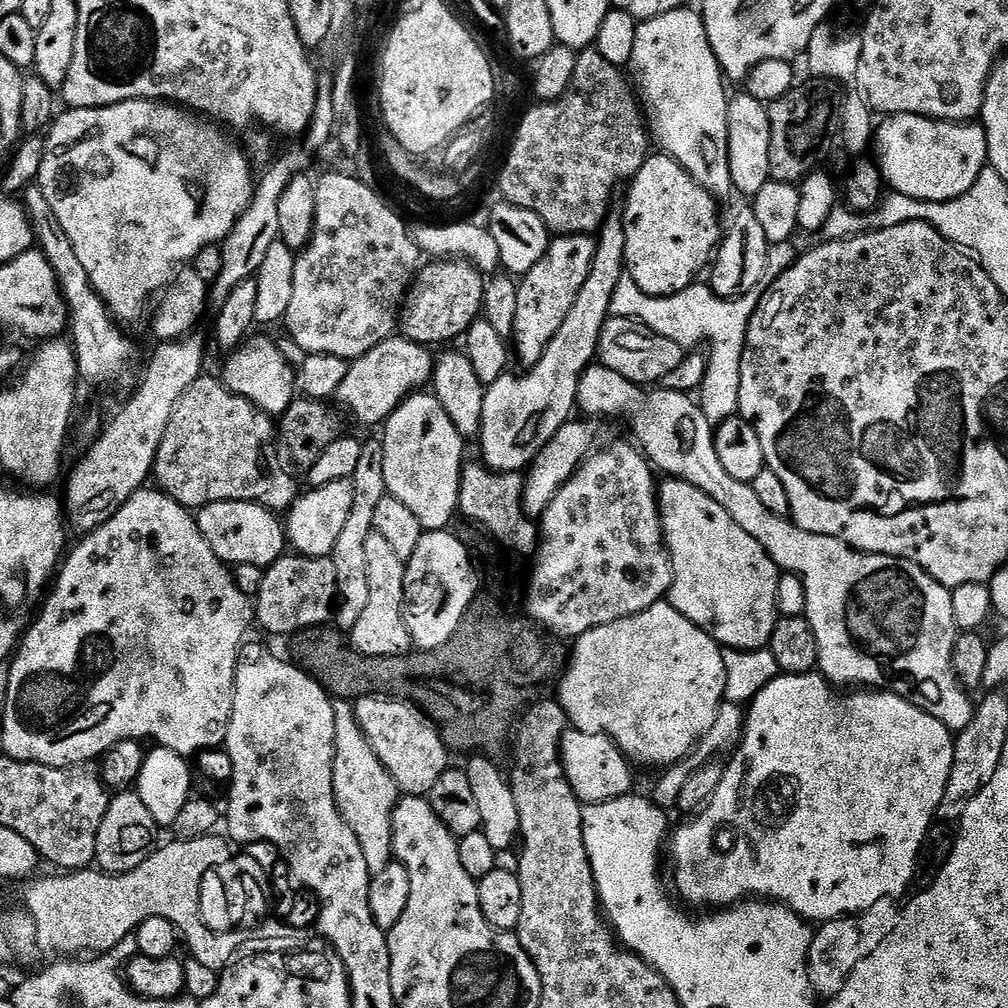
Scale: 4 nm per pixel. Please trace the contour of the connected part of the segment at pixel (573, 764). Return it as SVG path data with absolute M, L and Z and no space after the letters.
M568 730L560 740L560 757L563 759L570 786L581 805L601 804L619 796L627 796L633 791L634 765L608 736Z

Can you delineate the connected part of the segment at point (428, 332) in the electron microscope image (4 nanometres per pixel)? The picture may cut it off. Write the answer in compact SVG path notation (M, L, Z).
M448 258L445 260L431 261L425 269L424 267L417 273L416 279L409 288L401 304L400 318L397 321L399 335L404 339L422 344L427 348L434 348L436 344L442 344L450 340L456 341L463 337L469 326L479 319L484 303L484 285L486 283L483 273L473 267L465 260Z

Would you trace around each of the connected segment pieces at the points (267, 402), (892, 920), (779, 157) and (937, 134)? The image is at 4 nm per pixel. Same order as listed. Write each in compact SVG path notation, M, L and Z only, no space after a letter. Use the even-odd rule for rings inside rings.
M249 339L242 347L231 353L224 364L224 385L234 394L246 398L252 407L261 408L273 418L283 416L298 392L294 368L288 365L284 352L272 340Z
M895 899L874 902L870 910L860 912L857 916L840 916L836 920L823 921L815 929L808 955L808 973L813 993L820 998L831 998L846 986L849 974L878 947L882 938L894 930L898 919L898 904Z
M810 78L809 81L767 105L771 120L770 178L776 181L799 183L813 171L830 152L834 133L839 133L844 93L835 80Z
M901 112L881 120L874 132L875 159L892 192L930 202L953 200L978 182L978 174L988 163L986 134L979 123L932 120Z

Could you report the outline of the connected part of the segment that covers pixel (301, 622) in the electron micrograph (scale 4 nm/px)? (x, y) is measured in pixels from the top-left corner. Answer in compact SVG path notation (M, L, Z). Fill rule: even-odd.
M285 554L263 569L261 586L254 597L254 616L266 631L288 638L303 628L327 625L334 612L335 600L336 575L332 559Z

